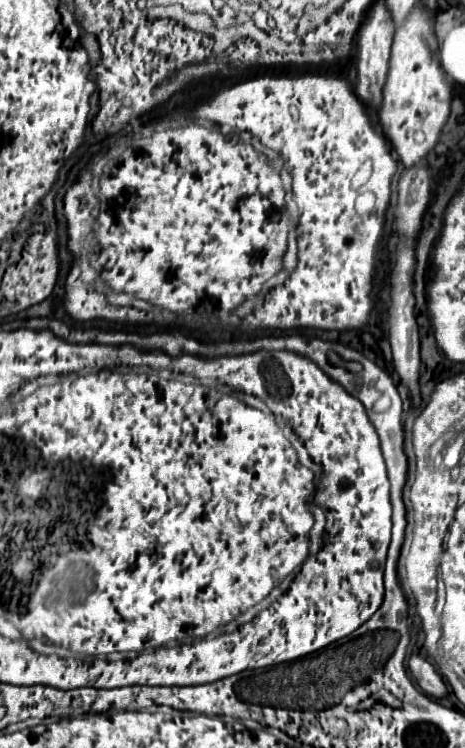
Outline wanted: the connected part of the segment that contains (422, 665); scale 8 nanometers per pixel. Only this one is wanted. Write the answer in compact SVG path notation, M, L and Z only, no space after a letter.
M413 653L407 661L409 673L411 677L417 681L417 685L431 697L443 697L445 695L445 683L441 679L441 675L435 671L435 667L423 659L421 655Z

